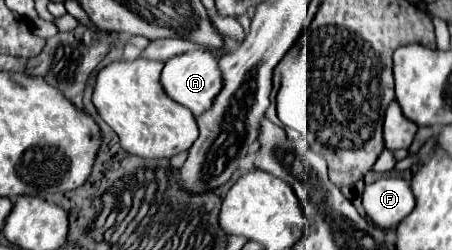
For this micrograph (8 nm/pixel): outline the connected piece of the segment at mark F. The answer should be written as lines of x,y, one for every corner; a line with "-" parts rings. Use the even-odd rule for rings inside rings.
383,176
377,182
365,186
363,208
373,224
385,230
397,226
413,212
415,196
403,178

